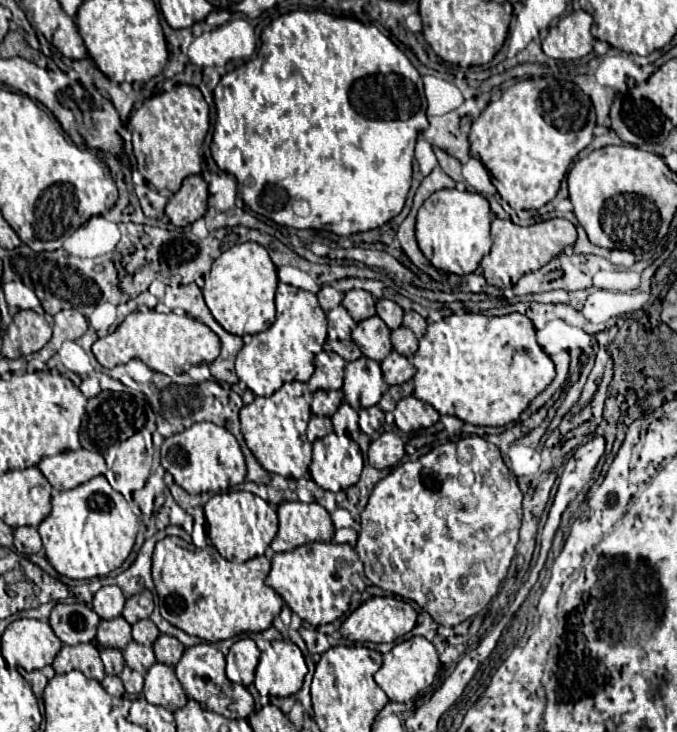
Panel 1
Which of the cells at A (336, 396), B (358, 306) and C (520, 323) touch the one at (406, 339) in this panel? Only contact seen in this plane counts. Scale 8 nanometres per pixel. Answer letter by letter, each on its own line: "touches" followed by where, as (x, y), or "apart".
A: apart
B: apart
C: touches (415, 350)

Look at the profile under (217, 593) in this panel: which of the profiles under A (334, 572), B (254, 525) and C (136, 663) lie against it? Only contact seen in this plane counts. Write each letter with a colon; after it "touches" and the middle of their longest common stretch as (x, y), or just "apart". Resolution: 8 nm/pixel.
A: touches (269, 585)
B: touches (230, 559)
C: apart

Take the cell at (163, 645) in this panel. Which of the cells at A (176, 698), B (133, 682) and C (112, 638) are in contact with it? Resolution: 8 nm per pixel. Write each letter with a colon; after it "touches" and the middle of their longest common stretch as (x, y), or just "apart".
A: touches (165, 663)
B: apart
C: apart

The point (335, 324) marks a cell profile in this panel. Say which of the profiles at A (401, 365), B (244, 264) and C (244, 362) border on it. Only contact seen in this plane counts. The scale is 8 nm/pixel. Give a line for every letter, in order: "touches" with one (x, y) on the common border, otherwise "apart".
A: apart
B: apart
C: touches (327, 325)

